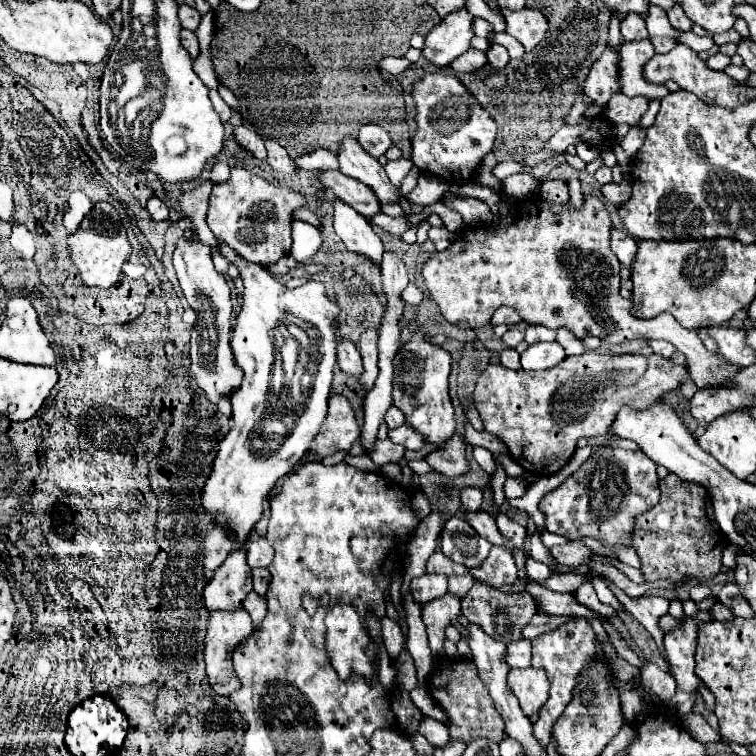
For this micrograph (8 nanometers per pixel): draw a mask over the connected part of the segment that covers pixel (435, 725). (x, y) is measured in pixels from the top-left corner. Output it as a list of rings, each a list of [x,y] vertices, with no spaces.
[[[421,717],[419,721],[419,733],[433,745],[433,747],[443,747],[449,743],[449,733],[445,723],[431,719],[431,717]]]

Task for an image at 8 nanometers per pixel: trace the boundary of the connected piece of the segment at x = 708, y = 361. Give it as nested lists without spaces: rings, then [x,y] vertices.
[[[583,193],[583,207],[575,209],[569,203],[553,205],[547,203],[539,195],[531,195],[527,201],[513,205],[513,223],[507,227],[487,225],[479,229],[467,229],[461,233],[463,245],[451,245],[449,249],[435,253],[423,265],[423,279],[425,285],[437,301],[443,317],[457,325],[457,327],[485,327],[489,325],[493,313],[507,305],[513,307],[519,317],[529,325],[545,325],[549,329],[569,329],[577,339],[585,339],[587,335],[609,339],[611,343],[623,343],[627,339],[665,339],[673,343],[689,363],[691,379],[699,391],[715,389],[735,379],[741,371],[737,363],[725,361],[723,355],[711,353],[705,349],[701,339],[695,331],[689,331],[673,319],[669,313],[661,313],[649,321],[637,319],[631,315],[631,299],[623,299],[619,295],[619,259],[609,249],[609,231],[611,231],[611,217],[605,203],[595,193]]]

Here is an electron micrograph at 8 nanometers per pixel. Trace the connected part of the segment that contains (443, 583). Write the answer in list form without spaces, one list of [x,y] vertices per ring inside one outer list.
[[[421,575],[415,577],[409,585],[409,595],[415,603],[429,603],[447,593],[447,577],[445,575]]]

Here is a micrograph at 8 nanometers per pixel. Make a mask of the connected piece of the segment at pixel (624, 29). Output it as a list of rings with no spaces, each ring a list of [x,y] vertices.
[[[629,15],[629,19],[625,19],[625,23],[621,23],[621,33],[625,41],[635,41],[635,39],[647,39],[647,27],[645,27],[645,19],[641,19],[639,15]]]

